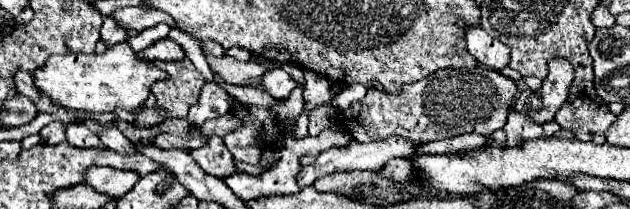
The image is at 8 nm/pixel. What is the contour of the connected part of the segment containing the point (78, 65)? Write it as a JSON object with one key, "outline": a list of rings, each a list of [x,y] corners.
{"outline":[[[119,42],[103,54],[93,52],[51,56],[43,70],[35,72],[35,86],[51,96],[57,104],[75,110],[87,110],[91,114],[103,114],[117,108],[133,110],[141,106],[147,100],[153,82],[163,78],[167,78],[167,74],[159,70],[151,60],[141,60],[127,42]]]}

